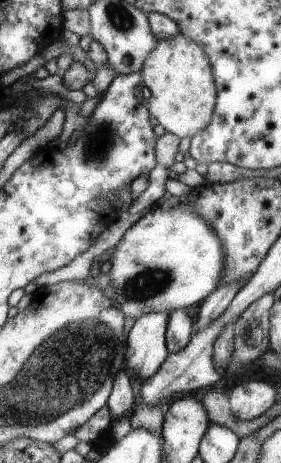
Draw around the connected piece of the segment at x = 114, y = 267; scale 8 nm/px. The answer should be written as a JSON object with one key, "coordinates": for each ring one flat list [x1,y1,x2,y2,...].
{"coordinates":[[183,204,169,210,148,210,125,232,116,247,110,259,111,270,107,273,117,294,115,306,136,321,147,312,165,310,171,314,178,309,202,303,219,287,225,272,225,246,221,244,219,232,205,222,205,218,197,216,197,212,191,212]]}

